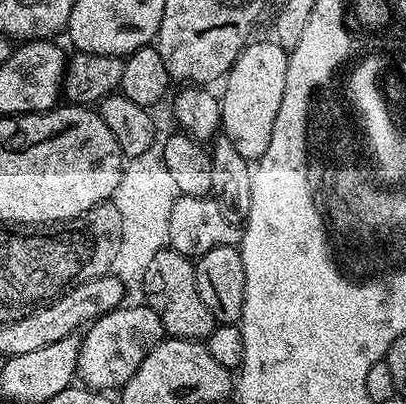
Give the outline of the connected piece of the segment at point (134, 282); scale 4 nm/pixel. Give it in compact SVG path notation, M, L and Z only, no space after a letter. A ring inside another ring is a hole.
M156 140L144 154L128 157L123 163L121 180L111 199L121 215L120 248L113 258L111 272L121 278L130 295L140 293L150 259L168 245L173 202L181 194L177 190L177 182L165 166L163 152L162 141Z

